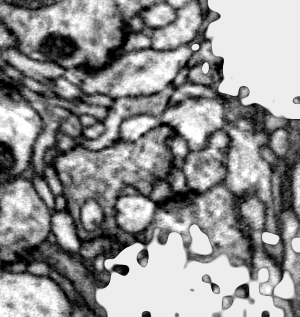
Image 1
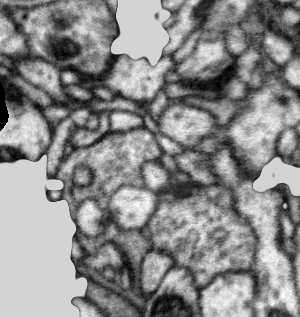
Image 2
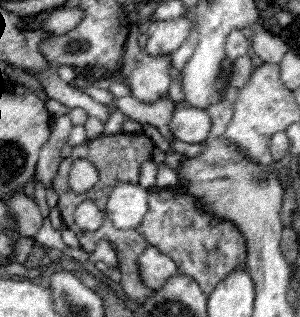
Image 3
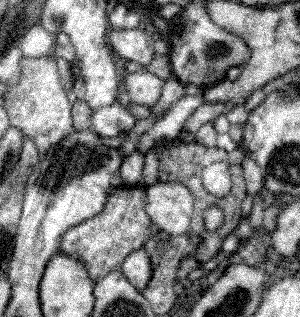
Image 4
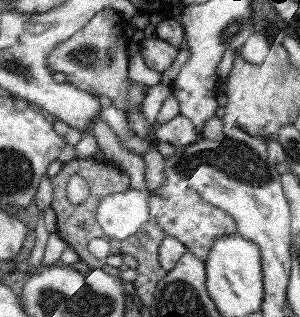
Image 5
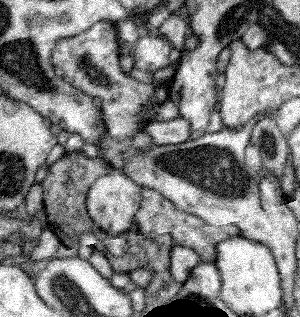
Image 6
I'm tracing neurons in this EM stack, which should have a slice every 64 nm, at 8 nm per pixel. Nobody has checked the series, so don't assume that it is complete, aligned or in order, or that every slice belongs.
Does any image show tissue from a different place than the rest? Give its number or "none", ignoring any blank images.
none

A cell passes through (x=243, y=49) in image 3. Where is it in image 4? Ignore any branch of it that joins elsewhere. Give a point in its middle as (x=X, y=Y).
(x=63, y=49)

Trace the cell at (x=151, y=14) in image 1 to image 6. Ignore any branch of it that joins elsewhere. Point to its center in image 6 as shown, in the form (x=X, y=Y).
(x=175, y=30)

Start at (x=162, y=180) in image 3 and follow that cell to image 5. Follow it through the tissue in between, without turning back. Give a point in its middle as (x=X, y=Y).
(x=155, y=165)

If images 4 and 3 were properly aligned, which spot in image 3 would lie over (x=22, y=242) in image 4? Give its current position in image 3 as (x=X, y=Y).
(x=276, y=242)

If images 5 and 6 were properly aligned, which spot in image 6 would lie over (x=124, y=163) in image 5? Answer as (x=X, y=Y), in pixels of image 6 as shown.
(x=113, y=150)

